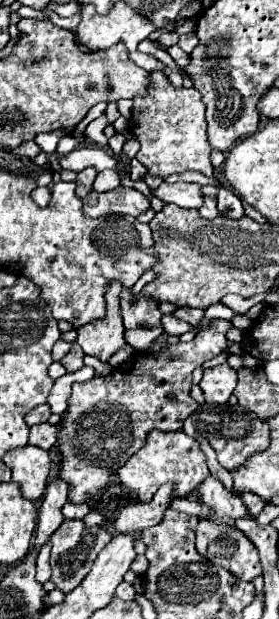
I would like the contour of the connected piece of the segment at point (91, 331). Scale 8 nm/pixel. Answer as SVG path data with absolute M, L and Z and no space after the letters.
M112 281L106 291L106 315L100 321L90 321L78 329L76 343L84 349L86 355L94 355L100 361L108 361L118 349L126 345L124 325L120 315L120 295L122 283Z

